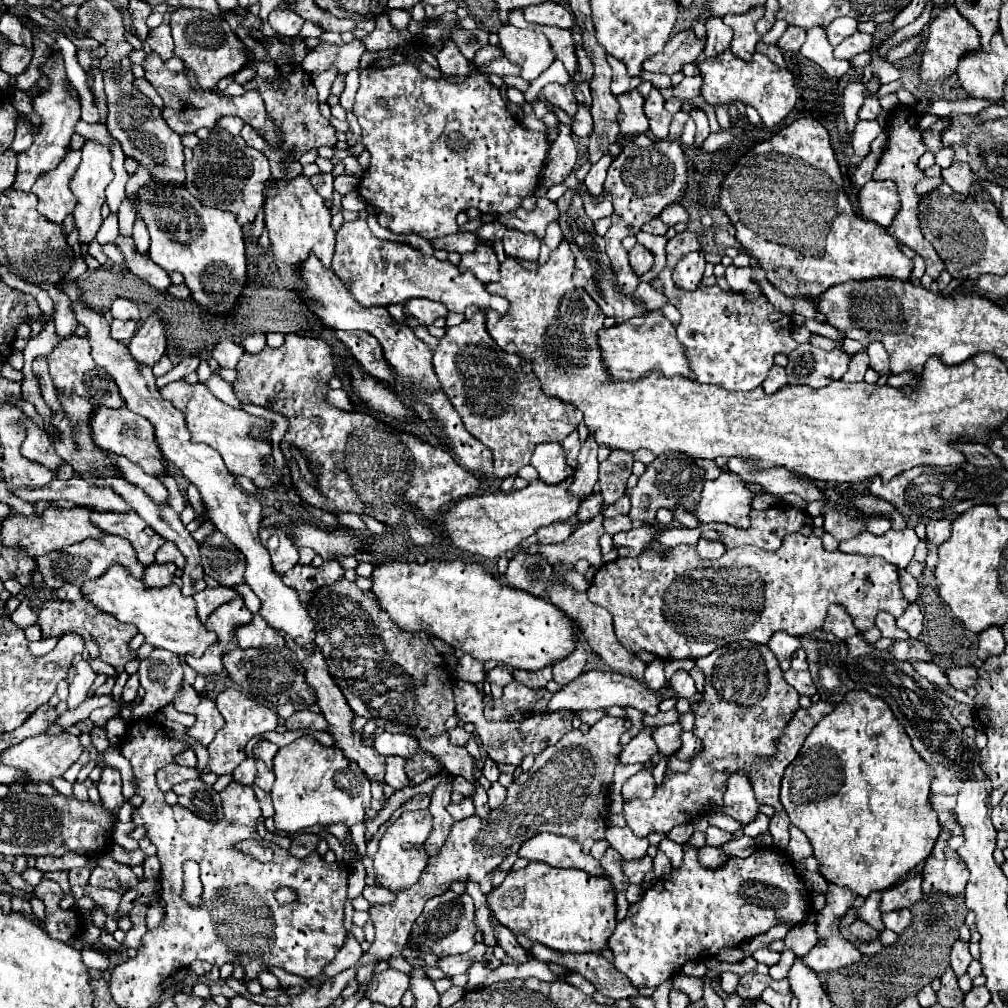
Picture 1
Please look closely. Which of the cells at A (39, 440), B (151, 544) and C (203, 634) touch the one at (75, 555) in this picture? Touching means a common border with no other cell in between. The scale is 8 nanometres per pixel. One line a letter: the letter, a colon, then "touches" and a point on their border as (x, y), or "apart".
A: apart
B: touches (129, 544)
C: touches (109, 569)

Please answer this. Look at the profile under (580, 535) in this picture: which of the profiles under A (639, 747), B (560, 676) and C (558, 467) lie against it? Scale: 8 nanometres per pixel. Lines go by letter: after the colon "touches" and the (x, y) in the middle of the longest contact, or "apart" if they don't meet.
A: apart
B: apart
C: apart

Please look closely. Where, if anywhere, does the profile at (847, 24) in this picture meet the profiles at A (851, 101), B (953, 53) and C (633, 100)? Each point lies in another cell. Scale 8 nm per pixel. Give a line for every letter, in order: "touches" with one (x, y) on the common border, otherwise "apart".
A: apart
B: apart
C: apart

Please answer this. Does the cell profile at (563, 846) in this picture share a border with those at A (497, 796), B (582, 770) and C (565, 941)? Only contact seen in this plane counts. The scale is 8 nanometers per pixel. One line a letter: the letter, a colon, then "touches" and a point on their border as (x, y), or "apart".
A: apart
B: touches (557, 834)
C: touches (568, 868)

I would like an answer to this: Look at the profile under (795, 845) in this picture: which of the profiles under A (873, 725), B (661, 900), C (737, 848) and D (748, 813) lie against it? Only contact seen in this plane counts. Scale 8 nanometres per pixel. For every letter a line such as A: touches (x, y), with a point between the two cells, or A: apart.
A: touches (804, 835)
B: touches (788, 856)
C: apart
D: apart

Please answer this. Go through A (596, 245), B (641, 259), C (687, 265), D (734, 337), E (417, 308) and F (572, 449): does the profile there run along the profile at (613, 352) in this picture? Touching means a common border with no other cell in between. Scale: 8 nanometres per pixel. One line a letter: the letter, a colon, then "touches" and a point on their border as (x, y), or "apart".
A: touches (631, 317)
B: apart
C: apart
D: touches (685, 353)
E: apart
F: apart

